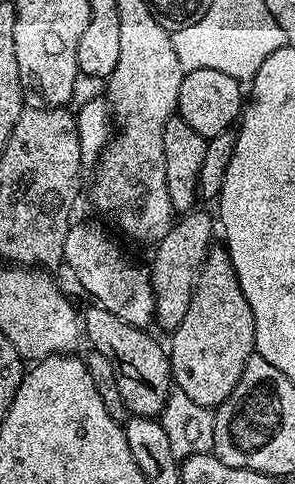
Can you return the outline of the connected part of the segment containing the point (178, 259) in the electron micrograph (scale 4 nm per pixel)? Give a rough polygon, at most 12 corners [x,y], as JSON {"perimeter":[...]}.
{"perimeter":[[179,217],[149,263],[157,325],[184,320],[216,222]]}

